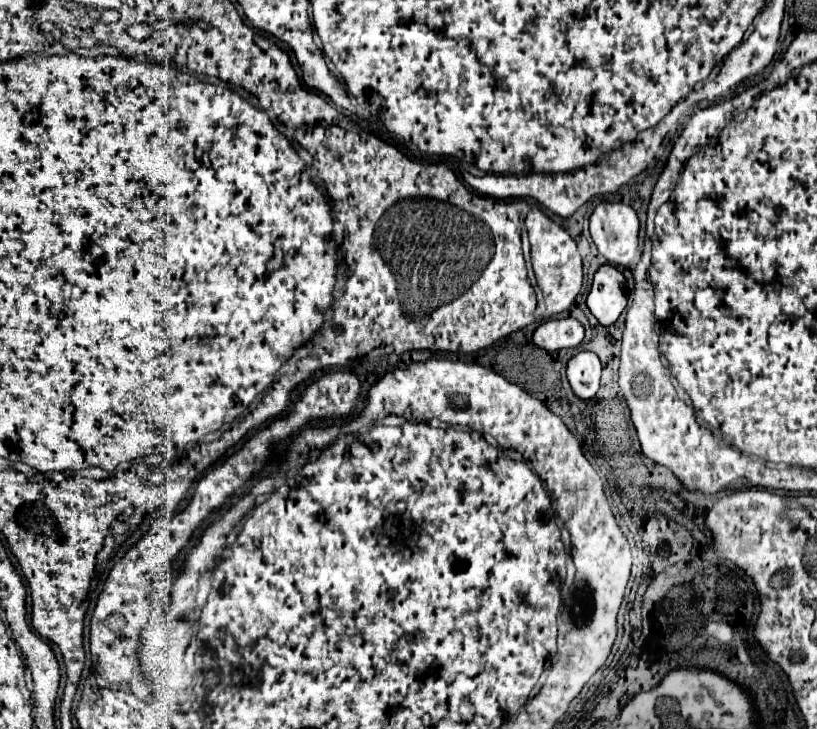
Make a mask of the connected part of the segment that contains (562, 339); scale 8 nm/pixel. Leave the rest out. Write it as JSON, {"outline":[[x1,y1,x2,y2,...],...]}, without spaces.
{"outline":[[571,316,547,320,533,334,533,344,547,352,557,352,561,348,575,348,581,344,581,340,583,340,583,326]]}

